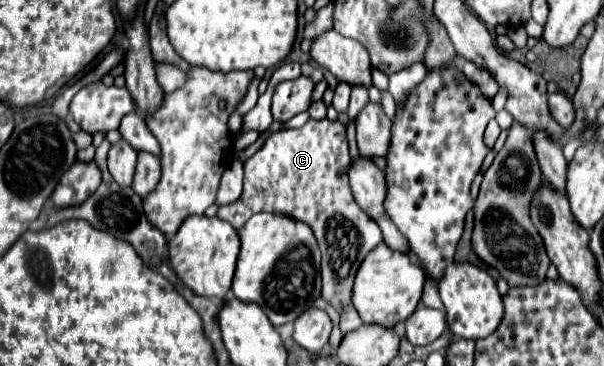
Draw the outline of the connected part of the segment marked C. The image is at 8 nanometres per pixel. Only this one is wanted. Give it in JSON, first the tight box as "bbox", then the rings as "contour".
{"bbox":[217,120,383,312],"contour":[[[309,120],[303,128],[297,130],[279,130],[267,136],[265,144],[243,164],[245,176],[243,176],[243,194],[227,204],[221,206],[217,212],[217,218],[229,222],[235,230],[241,230],[245,222],[259,212],[271,212],[271,214],[285,214],[293,216],[295,220],[301,220],[311,226],[319,250],[323,254],[321,260],[321,274],[323,274],[323,294],[321,298],[329,302],[337,312],[343,312],[345,306],[351,304],[353,294],[353,278],[357,274],[357,268],[365,260],[365,256],[371,252],[371,248],[379,246],[383,242],[381,230],[377,224],[355,204],[347,180],[347,168],[351,164],[347,138],[345,138],[345,126],[339,120]]]}

